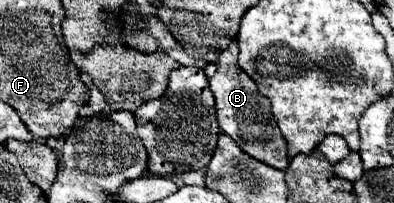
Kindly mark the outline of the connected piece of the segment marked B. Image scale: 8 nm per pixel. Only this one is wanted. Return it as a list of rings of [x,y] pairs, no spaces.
[[[232,41],[232,45],[222,51],[220,59],[218,59],[218,71],[216,75],[210,79],[210,89],[216,97],[216,117],[220,123],[220,129],[232,137],[232,141],[248,155],[252,155],[254,159],[274,167],[274,169],[286,169],[288,167],[288,153],[286,153],[286,143],[284,137],[280,135],[280,129],[276,127],[276,121],[272,119],[270,111],[268,111],[268,101],[260,95],[256,83],[252,83],[252,79],[248,79],[248,75],[244,75],[244,71],[240,71],[238,67],[238,43]]]

